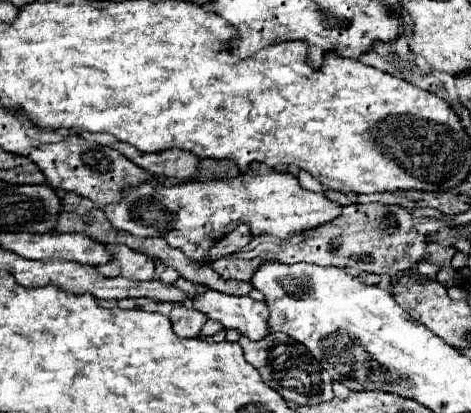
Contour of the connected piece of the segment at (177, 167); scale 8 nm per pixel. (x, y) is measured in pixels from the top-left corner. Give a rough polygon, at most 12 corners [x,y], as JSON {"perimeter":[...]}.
{"perimeter":[[184,149],[132,157],[164,177],[190,177],[200,161]]}

